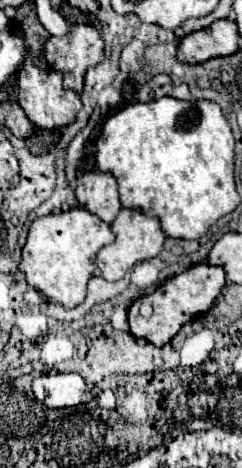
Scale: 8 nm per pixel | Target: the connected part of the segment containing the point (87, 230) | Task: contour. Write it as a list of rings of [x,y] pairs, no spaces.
[[[82,207],[52,213],[30,225],[28,241],[22,249],[22,261],[18,267],[26,275],[28,285],[40,291],[48,301],[54,301],[64,309],[74,309],[86,299],[86,283],[94,273],[94,255],[112,241],[114,235],[110,225]]]

